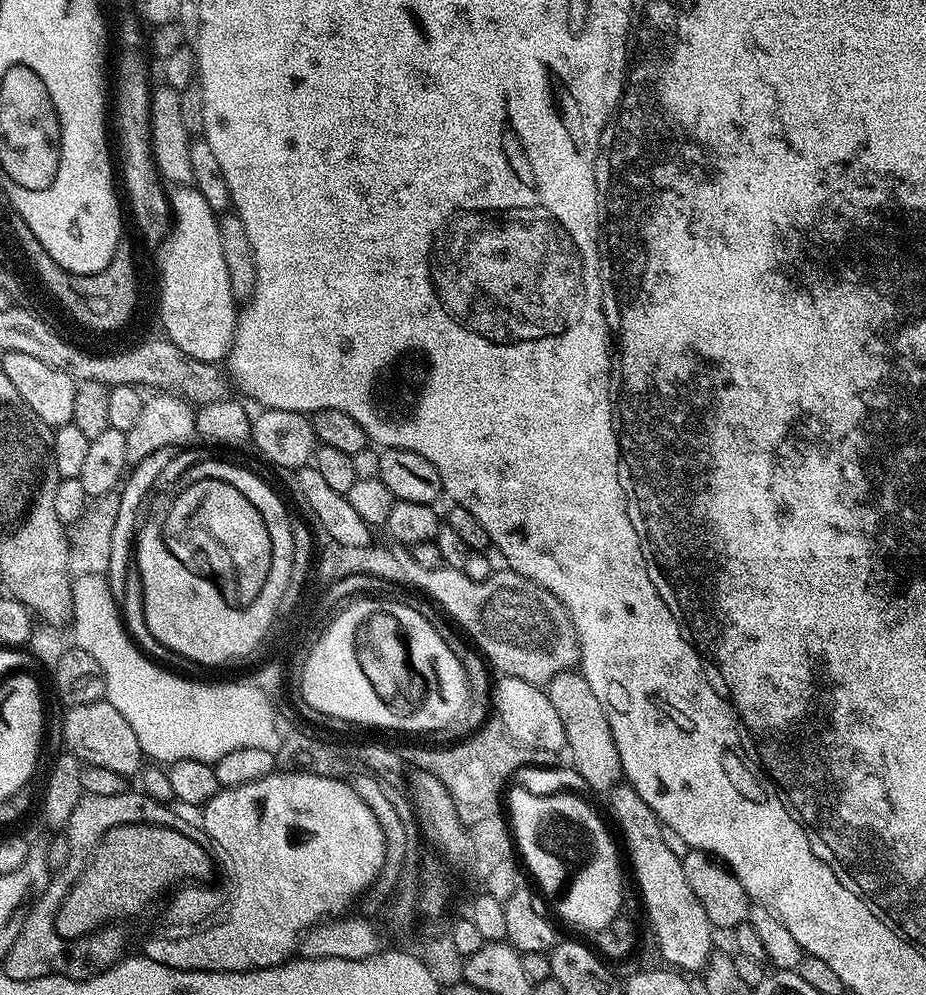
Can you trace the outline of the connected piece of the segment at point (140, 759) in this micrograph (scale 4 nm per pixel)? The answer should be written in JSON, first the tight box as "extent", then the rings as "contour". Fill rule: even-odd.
{"extent":[64,699,146,778],"contour":[[[107,699],[71,706],[65,712],[68,713],[64,716],[64,740],[68,743],[67,751],[77,760],[114,770],[114,774],[122,774],[125,778],[139,773],[146,757],[138,742],[138,734],[134,734],[130,722],[126,722],[126,718],[122,718]]]}

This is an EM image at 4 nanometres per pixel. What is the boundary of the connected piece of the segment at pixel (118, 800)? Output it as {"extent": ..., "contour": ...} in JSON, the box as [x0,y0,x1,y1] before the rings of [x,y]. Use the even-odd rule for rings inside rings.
{"extent":[43,790,209,905],"contour":[[[126,790],[122,794],[98,794],[97,796],[83,795],[80,797],[78,806],[74,806],[74,814],[70,814],[66,835],[69,840],[70,856],[65,868],[51,877],[51,883],[44,893],[43,903],[59,905],[64,895],[72,889],[80,873],[84,871],[85,864],[90,857],[99,849],[100,839],[111,828],[117,828],[123,824],[157,824],[163,828],[176,828],[178,834],[186,834],[194,842],[202,845],[209,843],[208,836],[199,823],[191,824],[184,816],[171,812],[168,804],[159,804],[154,798],[150,798],[145,792],[139,790]]]}

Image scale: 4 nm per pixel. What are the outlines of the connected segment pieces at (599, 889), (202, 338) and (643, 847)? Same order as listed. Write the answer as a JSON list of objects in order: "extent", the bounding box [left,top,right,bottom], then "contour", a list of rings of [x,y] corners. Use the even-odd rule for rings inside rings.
[{"extent":[506,788,624,934],"contour":[[[514,788],[507,793],[506,812],[523,867],[525,864],[532,871],[566,923],[589,928],[592,934],[602,926],[610,926],[622,912],[624,876],[620,873],[616,844],[604,829],[599,814],[586,801],[568,792],[535,796],[528,788]]]},{"extent":[158,186,238,365],"contour":[[[176,186],[170,192],[171,228],[158,249],[160,269],[164,272],[164,320],[174,342],[180,344],[177,353],[219,365],[232,348],[236,333],[238,302],[232,297],[226,261],[222,258],[222,242],[218,238],[218,213],[210,210],[206,198],[194,186]]]},{"extent":[606,782,714,974],"contour":[[[621,782],[607,793],[606,800],[612,807],[612,816],[624,835],[624,844],[628,847],[628,860],[632,863],[632,872],[636,875],[636,884],[640,887],[640,896],[644,899],[644,908],[648,911],[648,920],[652,923],[652,932],[656,935],[656,944],[673,969],[685,974],[699,973],[708,964],[714,945],[714,929],[702,902],[694,898],[690,882],[682,870],[682,859],[675,857],[673,851],[662,839],[659,818],[642,802],[642,798],[631,784]]]}]

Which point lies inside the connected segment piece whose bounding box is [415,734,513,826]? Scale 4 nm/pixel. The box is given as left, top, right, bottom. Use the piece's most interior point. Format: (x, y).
(476, 787)

